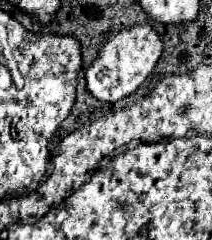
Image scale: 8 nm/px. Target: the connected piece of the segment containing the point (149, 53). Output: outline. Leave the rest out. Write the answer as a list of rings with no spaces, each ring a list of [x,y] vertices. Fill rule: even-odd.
[[[149,24],[133,26],[129,30],[119,32],[117,36],[113,36],[103,46],[97,60],[87,70],[85,78],[87,78],[89,92],[97,100],[103,100],[103,102],[123,100],[125,96],[133,94],[147,80],[147,76],[153,72],[153,68],[155,68],[155,64],[157,64],[157,60],[161,56],[161,50],[163,50],[163,42]]]

